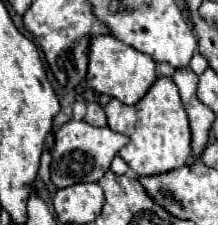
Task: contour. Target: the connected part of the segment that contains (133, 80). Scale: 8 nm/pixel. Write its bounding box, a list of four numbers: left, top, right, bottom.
[85,34,157,104]

